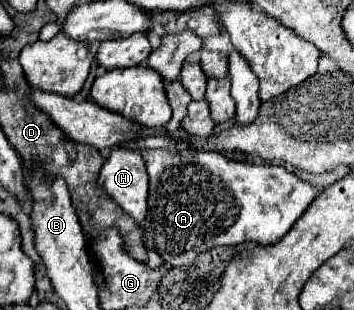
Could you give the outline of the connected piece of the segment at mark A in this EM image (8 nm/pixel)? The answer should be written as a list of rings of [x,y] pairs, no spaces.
[[[143,150],[149,172],[149,210],[141,222],[145,230],[145,246],[155,250],[171,266],[191,264],[201,252],[221,244],[241,244],[255,240],[259,244],[275,244],[289,232],[299,216],[309,208],[309,202],[319,194],[313,186],[301,182],[283,166],[267,162],[237,162],[221,152],[193,150]]]

